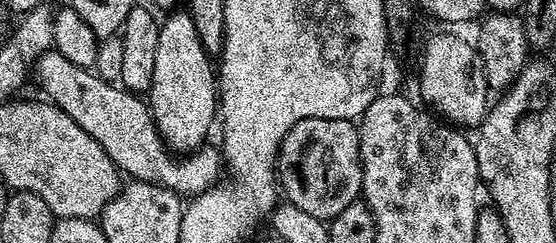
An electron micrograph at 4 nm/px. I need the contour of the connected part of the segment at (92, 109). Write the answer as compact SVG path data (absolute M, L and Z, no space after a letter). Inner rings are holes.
M54 48L40 53L34 59L33 76L34 72L40 88L47 93L44 94L46 101L81 124L81 128L85 128L85 132L89 132L89 136L93 136L93 140L105 148L105 152L128 179L154 182L174 190L180 196L203 194L212 184L220 181L220 151L207 144L186 156L176 157L160 136L150 105L144 99L142 102L138 93L101 80L88 67L65 60L65 56L61 56L61 52Z

